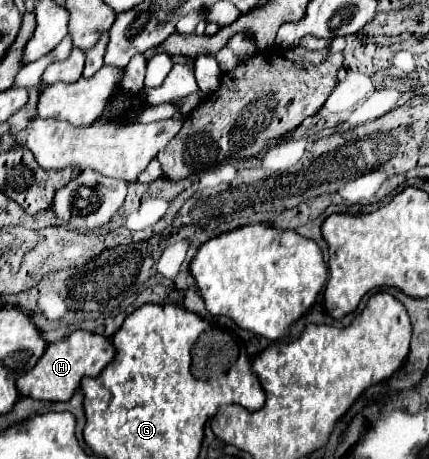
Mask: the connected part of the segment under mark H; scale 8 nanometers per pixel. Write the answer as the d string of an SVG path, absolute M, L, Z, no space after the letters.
M75 330L67 338L47 344L47 348L45 348L43 356L39 358L39 362L35 364L35 368L17 380L17 392L21 396L29 396L35 400L65 402L79 388L81 378L99 376L99 372L113 358L115 358L115 348L113 348L109 338L87 332L87 330Z

